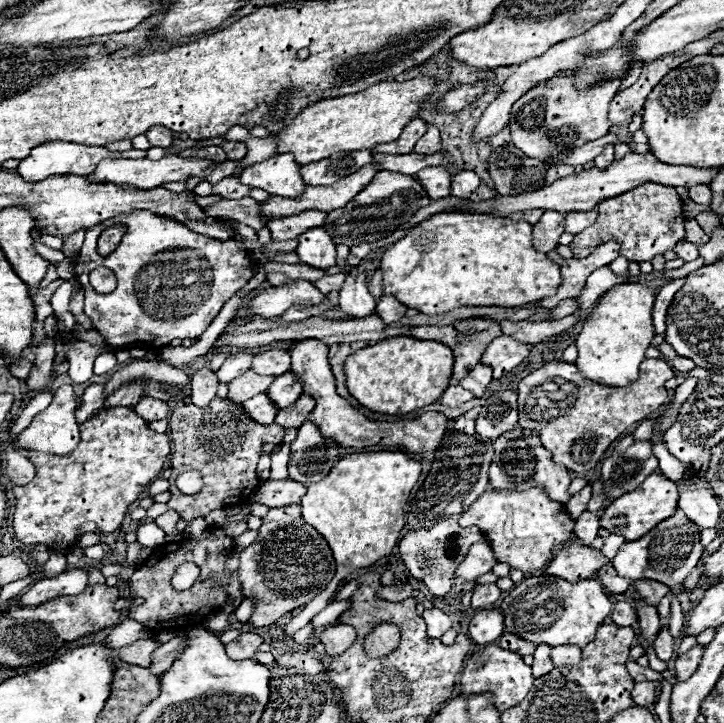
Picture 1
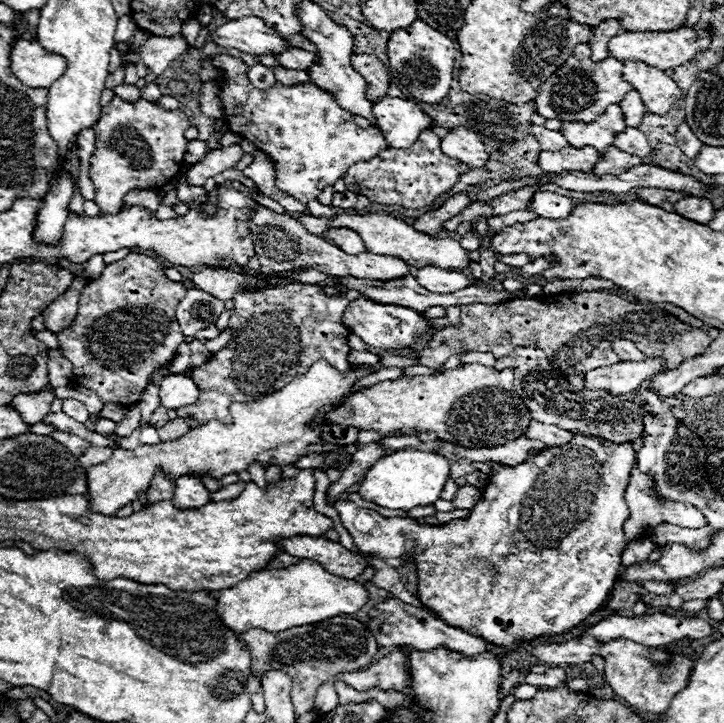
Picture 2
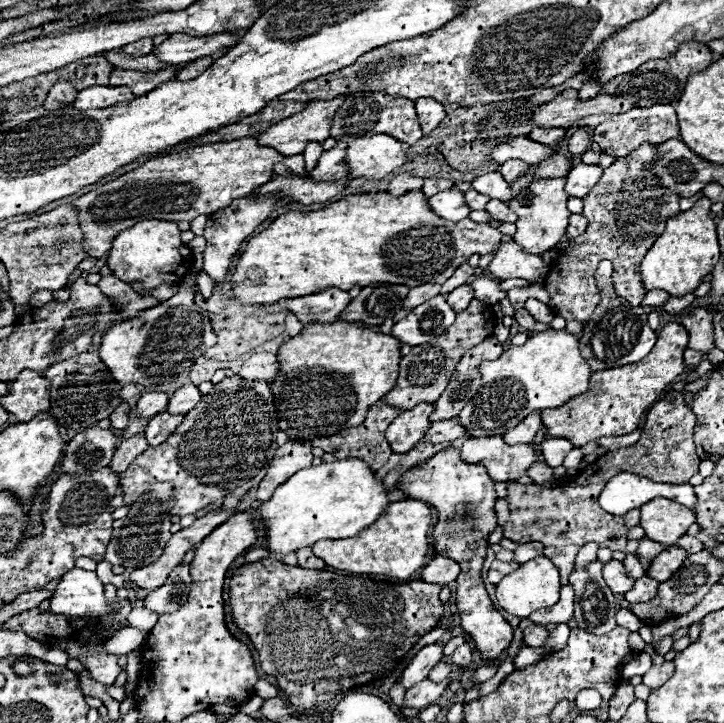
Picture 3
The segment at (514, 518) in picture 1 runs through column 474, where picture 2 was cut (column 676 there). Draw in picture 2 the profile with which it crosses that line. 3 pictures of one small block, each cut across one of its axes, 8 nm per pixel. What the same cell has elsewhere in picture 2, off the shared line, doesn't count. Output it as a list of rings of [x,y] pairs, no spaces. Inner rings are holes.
[[[634,462],[634,468],[632,468],[632,474],[630,474],[630,480],[628,480],[628,486],[626,486],[626,492],[624,492],[624,500],[630,508],[630,516],[624,524],[624,536],[626,536],[626,542],[630,544],[632,540],[640,540],[640,538],[646,538],[648,536],[648,528],[650,526],[658,526],[658,524],[674,524],[674,526],[682,526],[682,528],[702,528],[706,526],[706,518],[702,516],[702,512],[698,508],[694,508],[692,504],[682,504],[682,502],[672,502],[672,500],[662,500],[660,496],[654,496],[652,494],[652,488],[654,488],[654,476],[652,474],[644,474],[640,472],[638,464]]]

